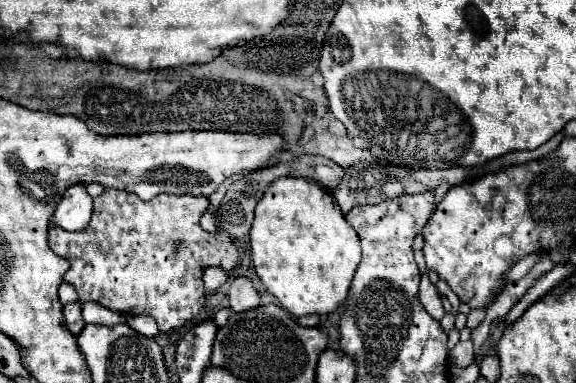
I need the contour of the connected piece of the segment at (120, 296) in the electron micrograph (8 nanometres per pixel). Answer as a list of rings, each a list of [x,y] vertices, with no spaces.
[[[109,188],[103,198],[95,198],[93,218],[85,230],[67,232],[53,224],[49,226],[47,238],[51,250],[71,262],[63,280],[77,290],[79,302],[95,300],[125,316],[147,314],[155,318],[161,332],[169,332],[181,328],[203,306],[203,268],[219,266],[223,270],[233,270],[239,262],[239,252],[227,234],[209,234],[201,228],[199,218],[207,206],[209,200],[205,196],[159,194],[157,198],[143,202],[137,194]]]

